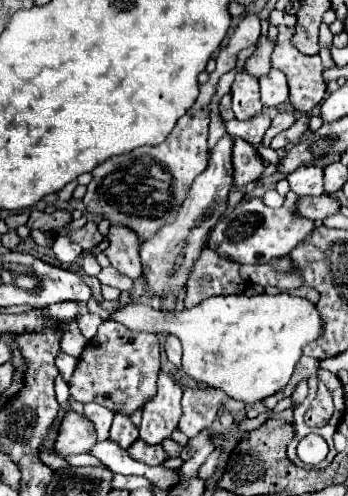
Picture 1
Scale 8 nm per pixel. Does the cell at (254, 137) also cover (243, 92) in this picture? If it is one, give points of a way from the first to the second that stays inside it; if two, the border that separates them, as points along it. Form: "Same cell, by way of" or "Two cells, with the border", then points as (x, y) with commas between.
Two cells, with the border (235, 119), (239, 121), (251, 120), (254, 116), (263, 113)

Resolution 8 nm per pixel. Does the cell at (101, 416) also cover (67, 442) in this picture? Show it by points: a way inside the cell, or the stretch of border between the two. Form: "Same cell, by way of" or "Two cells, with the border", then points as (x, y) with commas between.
Two cells, with the border (82, 414), (86, 418), (88, 418), (88, 420), (91, 420), (94, 423), (98, 442)

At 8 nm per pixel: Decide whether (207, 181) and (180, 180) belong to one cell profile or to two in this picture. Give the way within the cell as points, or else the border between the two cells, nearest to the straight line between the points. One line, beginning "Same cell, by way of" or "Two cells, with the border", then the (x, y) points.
Two cells, with the border (141, 245), (153, 239), (165, 225), (174, 223), (177, 220), (179, 209), (186, 201), (194, 180), (208, 167), (210, 151)

